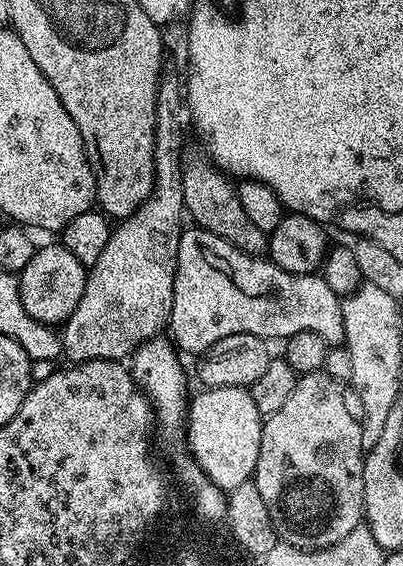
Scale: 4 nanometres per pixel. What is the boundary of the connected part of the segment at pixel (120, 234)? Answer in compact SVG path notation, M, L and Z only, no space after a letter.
M171 64L164 65L163 74L159 77L157 108L155 109L155 183L147 202L120 221L112 229L109 244L101 251L97 264L87 271L85 292L81 292L81 304L73 308L73 316L69 316L61 326L64 359L71 364L88 362L89 360L109 360L117 362L130 359L141 344L160 337L168 329L173 308L173 280L177 272L177 248L181 244L181 236L185 229L185 211L183 208L183 189L181 188L181 155L185 149L183 129L188 129L191 122L191 108L187 104L187 88L184 75Z

